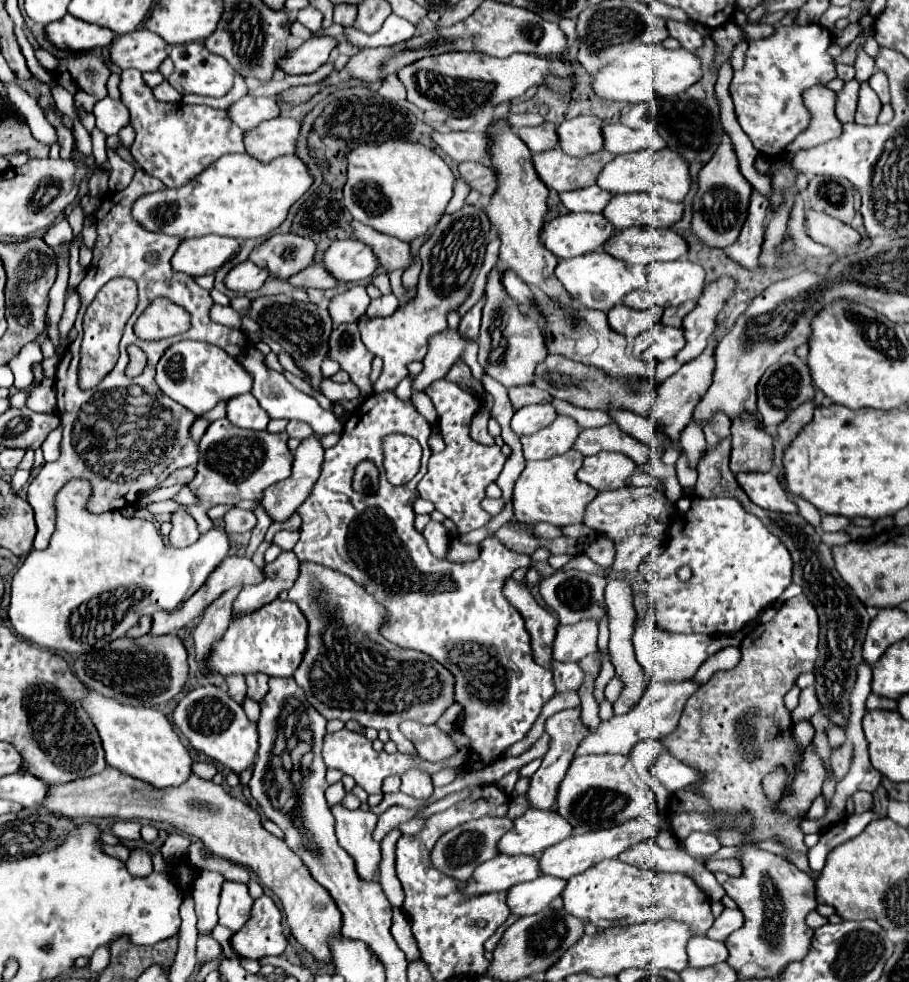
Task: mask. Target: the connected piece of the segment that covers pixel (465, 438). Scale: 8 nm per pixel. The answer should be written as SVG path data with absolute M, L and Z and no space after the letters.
M439 379L431 383L425 393L433 401L437 409L437 425L443 433L443 439L447 443L443 453L437 453L429 459L429 471L419 481L419 495L435 505L437 511L441 511L445 517L449 517L457 525L457 533L465 535L473 529L485 527L491 521L491 515L481 507L481 501L485 499L485 489L489 483L495 483L503 465L505 455L499 447L483 447L475 443L469 437L469 423L475 411L481 407L479 399L465 393L457 383Z

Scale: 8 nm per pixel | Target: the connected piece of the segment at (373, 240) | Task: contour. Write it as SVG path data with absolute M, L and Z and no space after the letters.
M351 221L351 231L353 237L359 239L361 243L371 245L375 257L379 259L379 263L387 269L405 269L411 263L411 253L409 253L409 243L407 241L399 241L397 237L391 235L383 235L359 221Z

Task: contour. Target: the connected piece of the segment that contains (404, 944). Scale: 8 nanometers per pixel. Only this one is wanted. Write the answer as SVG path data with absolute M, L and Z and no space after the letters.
M393 909L393 927L391 927L391 935L397 941L397 945L405 951L407 961L419 959L419 949L415 945L415 939L411 937L411 929L409 929L409 921L405 917L405 913L401 909Z

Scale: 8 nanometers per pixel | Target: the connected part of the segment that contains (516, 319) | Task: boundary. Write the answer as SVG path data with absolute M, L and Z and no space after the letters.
M495 267L487 279L487 301L483 307L483 323L479 333L479 363L489 377L505 387L533 385L535 369L547 357L543 349L543 337L535 319L521 313L519 303L511 299L501 285L501 269Z

